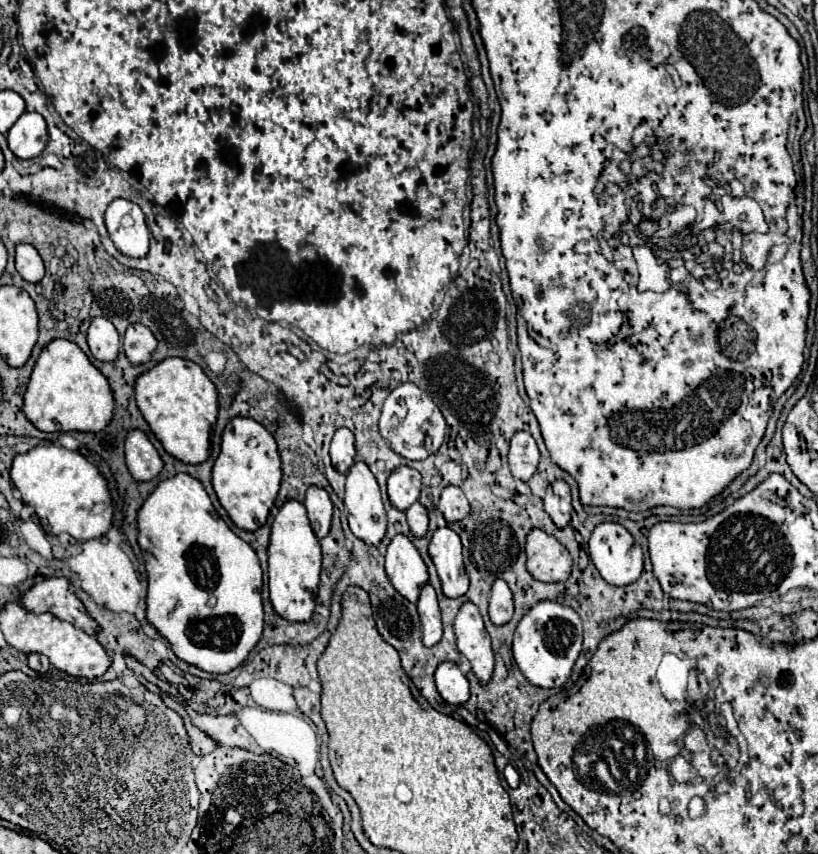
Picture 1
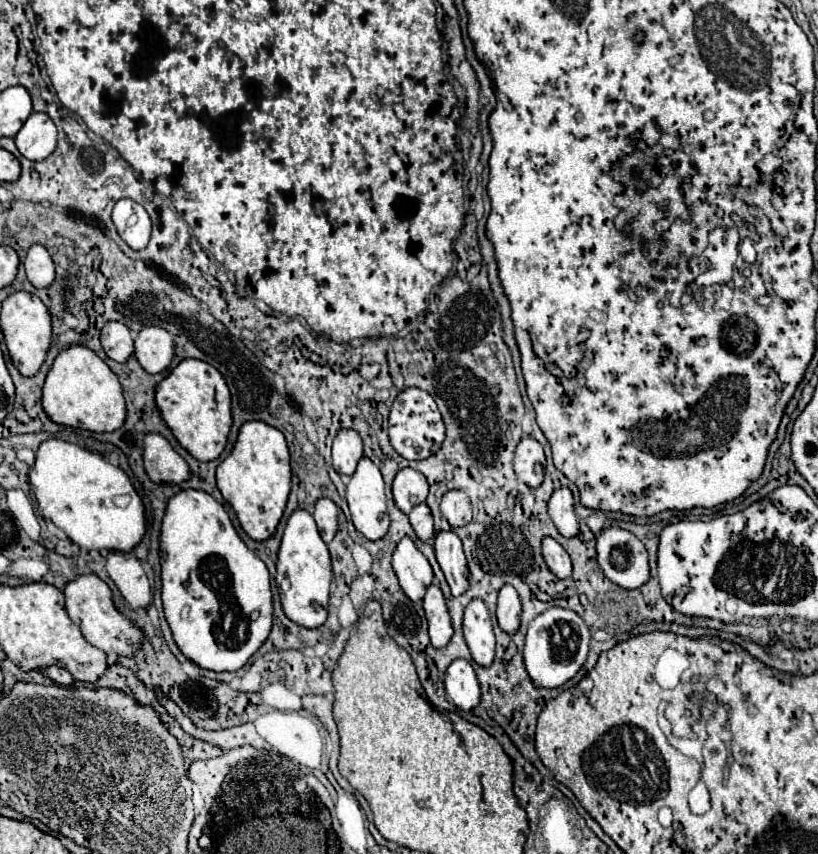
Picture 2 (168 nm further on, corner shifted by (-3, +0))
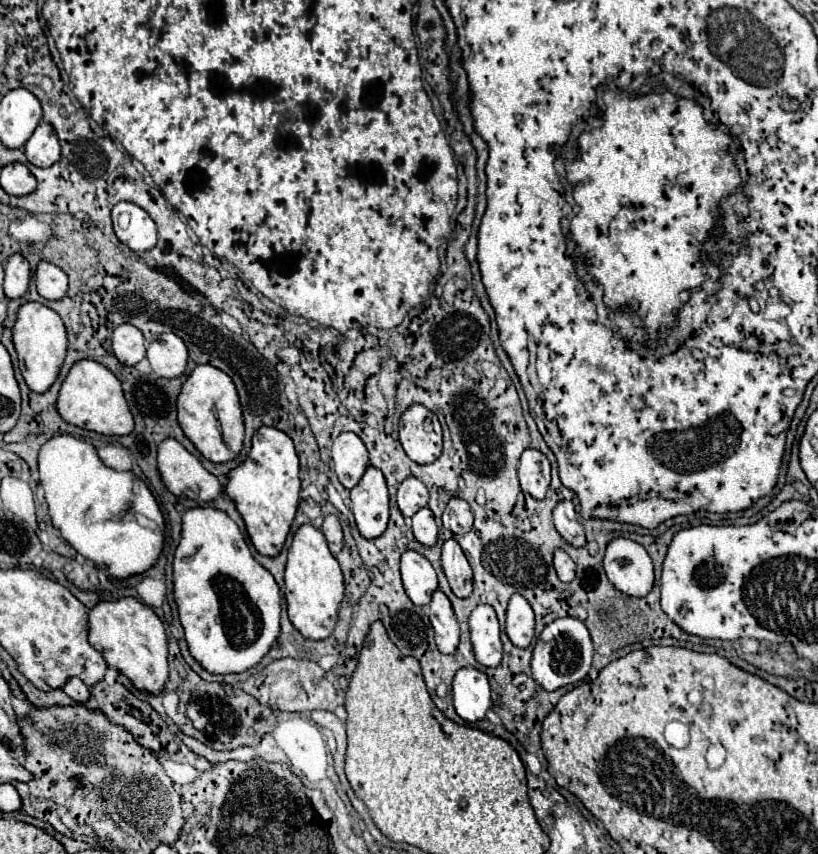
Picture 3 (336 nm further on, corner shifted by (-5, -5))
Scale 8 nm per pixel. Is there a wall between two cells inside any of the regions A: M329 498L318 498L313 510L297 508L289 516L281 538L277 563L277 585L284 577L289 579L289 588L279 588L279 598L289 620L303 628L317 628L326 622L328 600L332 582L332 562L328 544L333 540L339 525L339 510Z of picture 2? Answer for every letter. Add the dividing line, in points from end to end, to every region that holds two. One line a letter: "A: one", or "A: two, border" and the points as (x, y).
A: two, border (311, 510), (310, 512), (318, 534), (327, 545)

